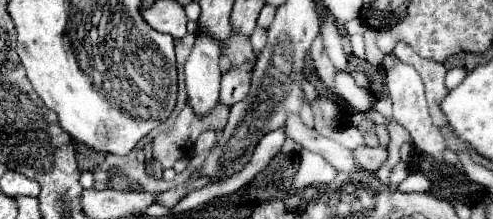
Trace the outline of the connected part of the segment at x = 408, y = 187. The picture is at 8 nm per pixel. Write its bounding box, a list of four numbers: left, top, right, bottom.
[397,173,431,193]

